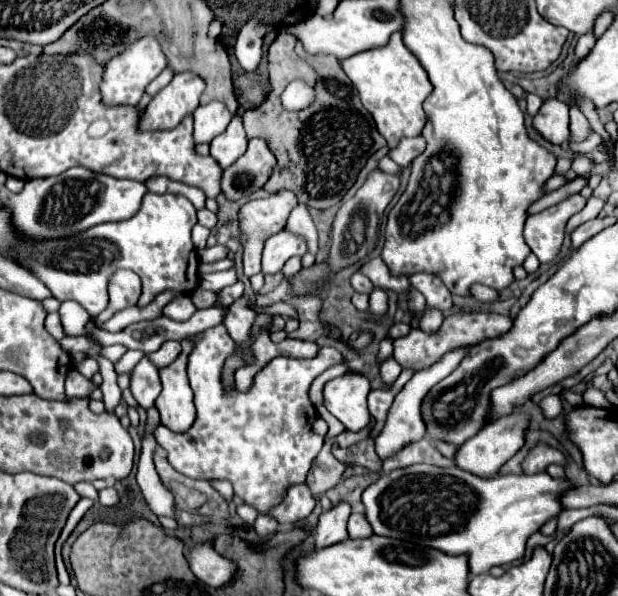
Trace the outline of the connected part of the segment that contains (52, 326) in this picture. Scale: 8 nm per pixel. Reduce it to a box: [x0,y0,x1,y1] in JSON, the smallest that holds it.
[45,313,67,339]

